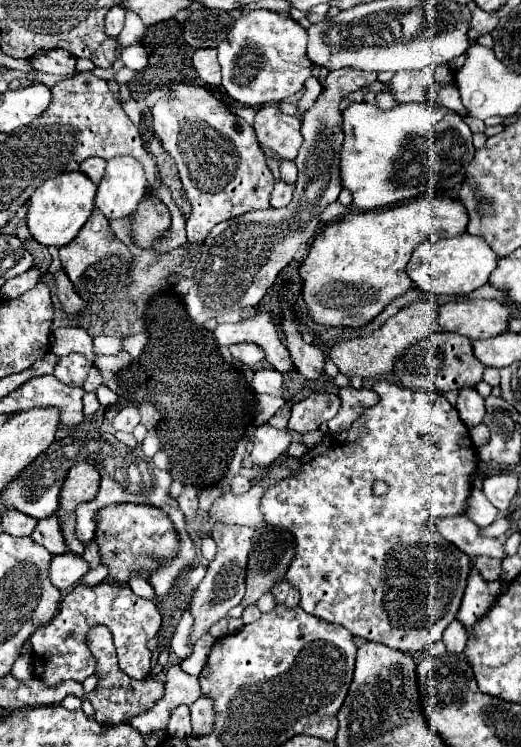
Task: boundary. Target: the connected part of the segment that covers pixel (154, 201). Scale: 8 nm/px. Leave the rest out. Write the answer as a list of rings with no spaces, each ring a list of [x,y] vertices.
[[[148,196],[138,204],[136,212],[132,214],[132,222],[132,238],[136,244],[150,248],[152,240],[170,228],[170,212],[156,196]]]

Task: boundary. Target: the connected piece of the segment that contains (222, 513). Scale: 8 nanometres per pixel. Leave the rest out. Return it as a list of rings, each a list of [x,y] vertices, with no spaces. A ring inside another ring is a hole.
[[[254,482],[246,494],[236,496],[230,492],[230,494],[220,496],[208,512],[208,520],[204,522],[204,532],[210,534],[214,520],[224,520],[230,524],[246,524],[252,528],[264,526],[262,514],[258,510],[258,504],[264,492],[260,486],[262,486],[260,482]]]

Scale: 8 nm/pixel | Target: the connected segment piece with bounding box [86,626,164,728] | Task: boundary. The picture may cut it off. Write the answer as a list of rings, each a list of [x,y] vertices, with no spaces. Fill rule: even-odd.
[[[92,626],[88,636],[86,636],[86,644],[96,660],[96,678],[98,678],[98,686],[86,696],[92,706],[94,706],[94,718],[100,726],[108,728],[120,722],[130,722],[132,716],[138,716],[142,712],[146,712],[148,708],[152,708],[152,704],[156,700],[162,698],[164,694],[164,684],[154,680],[154,678],[144,678],[144,680],[134,680],[128,678],[124,672],[120,672],[118,668],[118,660],[116,660],[116,648],[112,642],[112,634],[106,626]]]

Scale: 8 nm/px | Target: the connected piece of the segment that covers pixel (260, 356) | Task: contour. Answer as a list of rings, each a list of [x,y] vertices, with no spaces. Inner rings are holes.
[[[234,344],[234,346],[230,346],[230,352],[236,360],[240,360],[246,366],[252,366],[252,364],[264,360],[264,352],[256,344]]]

